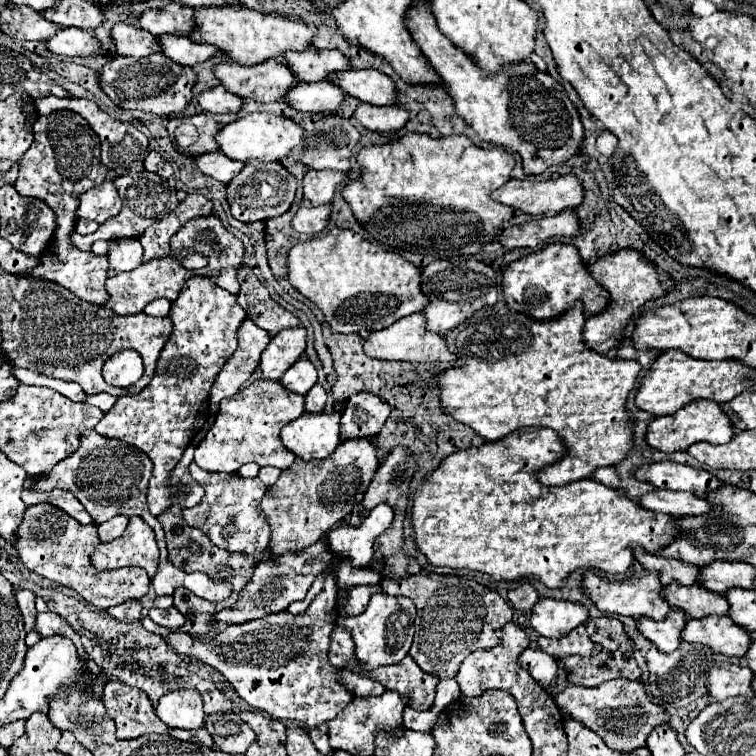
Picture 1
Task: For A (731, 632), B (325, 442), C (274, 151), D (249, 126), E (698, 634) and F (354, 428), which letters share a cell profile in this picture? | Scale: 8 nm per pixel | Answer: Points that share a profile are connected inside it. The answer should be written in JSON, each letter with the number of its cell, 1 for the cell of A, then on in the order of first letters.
{"A":1,"B":2,"C":3,"D":3,"E":1,"F":4}

